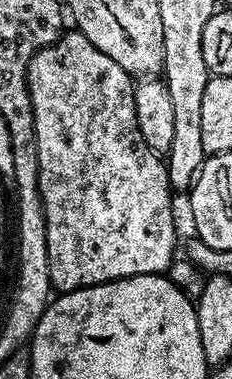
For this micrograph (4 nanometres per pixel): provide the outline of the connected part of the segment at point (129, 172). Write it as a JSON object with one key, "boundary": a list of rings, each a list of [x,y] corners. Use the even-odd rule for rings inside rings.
{"boundary":[[[77,29],[64,30],[53,45],[43,47],[31,59],[27,70],[27,84],[33,101],[33,117],[37,133],[37,159],[39,161],[39,196],[45,213],[45,231],[49,245],[49,277],[56,292],[76,291],[82,287],[95,287],[112,279],[128,279],[134,275],[162,275],[170,268],[175,251],[175,215],[171,212],[173,192],[167,176],[166,162],[147,147],[137,121],[135,83],[133,77],[113,57],[105,57],[89,37]]]}

